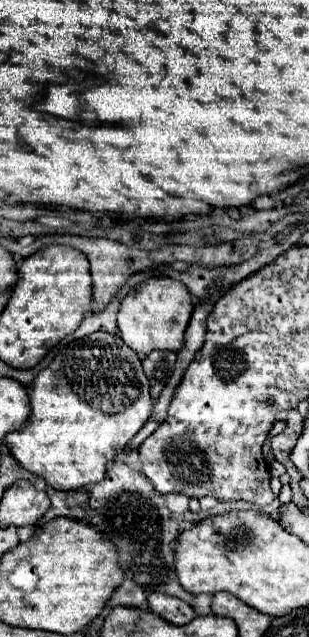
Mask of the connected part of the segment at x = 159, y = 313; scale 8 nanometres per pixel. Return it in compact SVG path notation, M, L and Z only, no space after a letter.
M148 278L122 300L118 312L118 336L138 356L146 356L152 350L178 352L184 346L184 332L188 328L194 310L192 294L174 278Z

